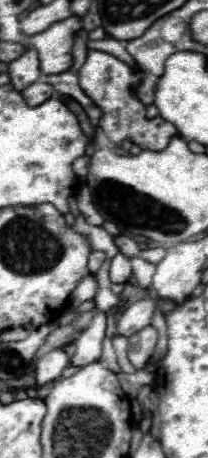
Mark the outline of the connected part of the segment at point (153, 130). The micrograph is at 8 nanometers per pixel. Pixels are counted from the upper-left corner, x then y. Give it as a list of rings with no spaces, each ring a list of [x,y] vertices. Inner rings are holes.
[[[89,50],[89,56],[81,70],[77,72],[79,84],[85,90],[85,94],[103,110],[103,118],[99,126],[103,132],[109,136],[111,142],[121,144],[125,138],[131,138],[135,144],[139,144],[145,150],[163,150],[169,144],[169,138],[177,134],[175,126],[171,122],[165,122],[163,118],[153,118],[149,120],[145,116],[145,106],[137,102],[137,96],[133,90],[137,88],[137,82],[141,80],[141,74],[137,74],[133,68],[129,68],[125,62],[119,58],[99,52],[99,50]]]

